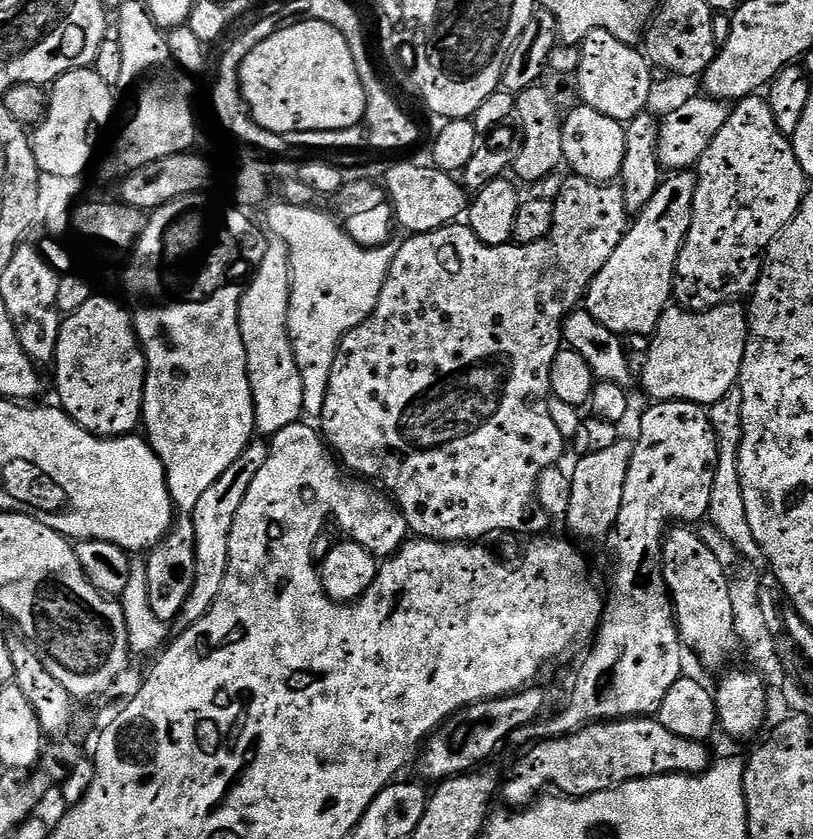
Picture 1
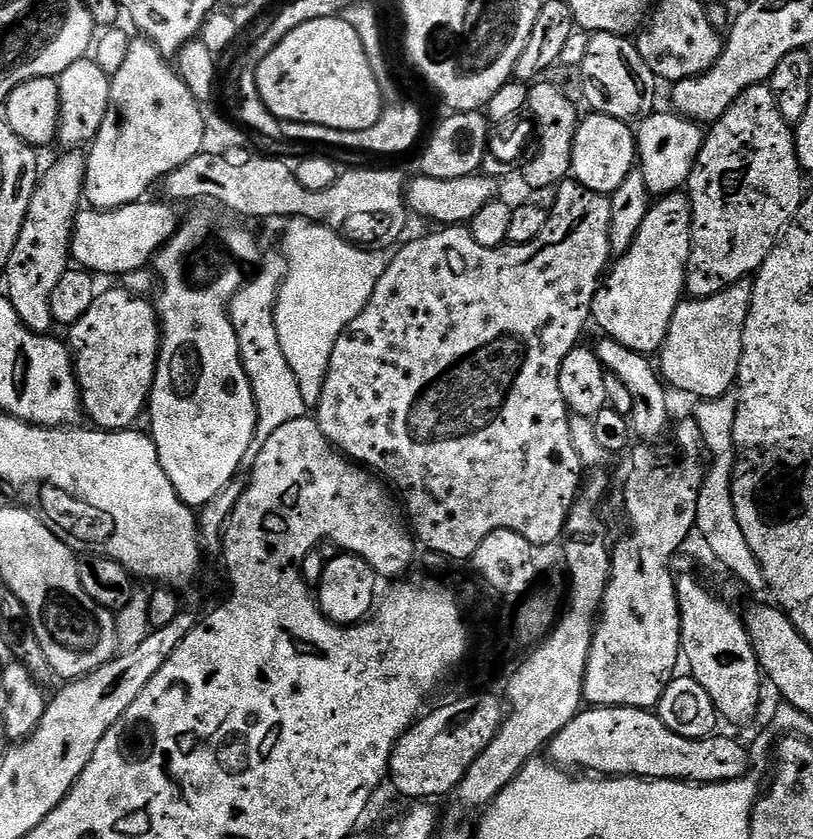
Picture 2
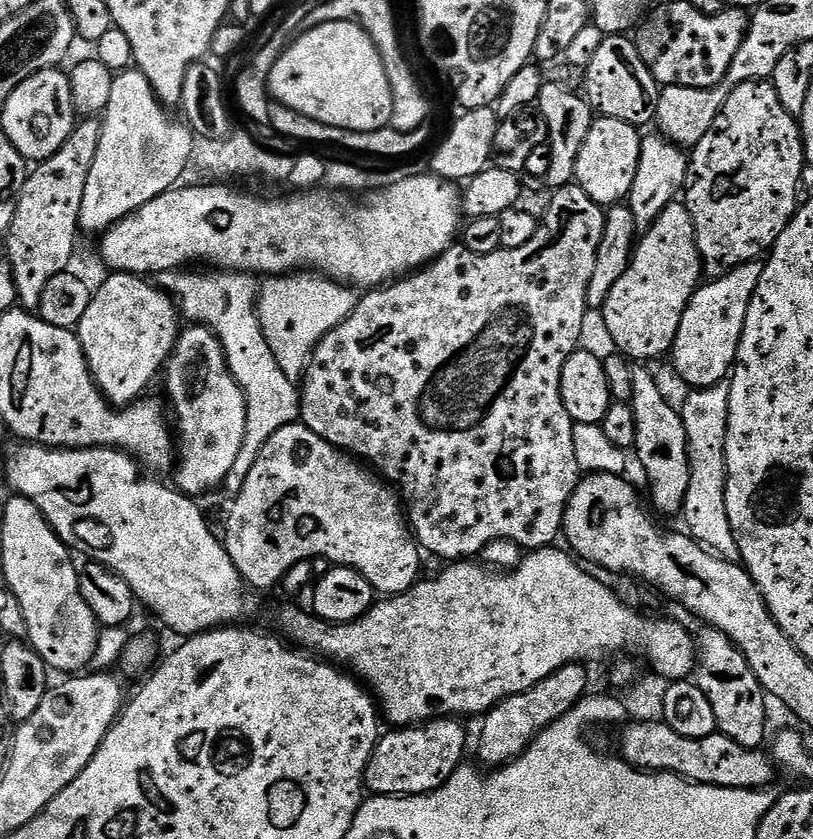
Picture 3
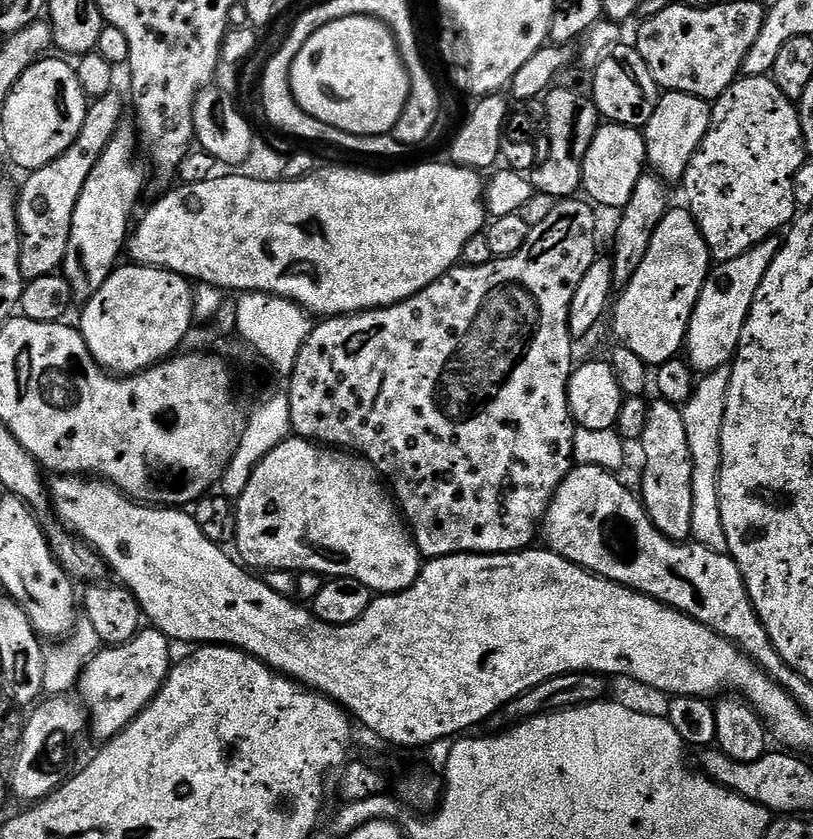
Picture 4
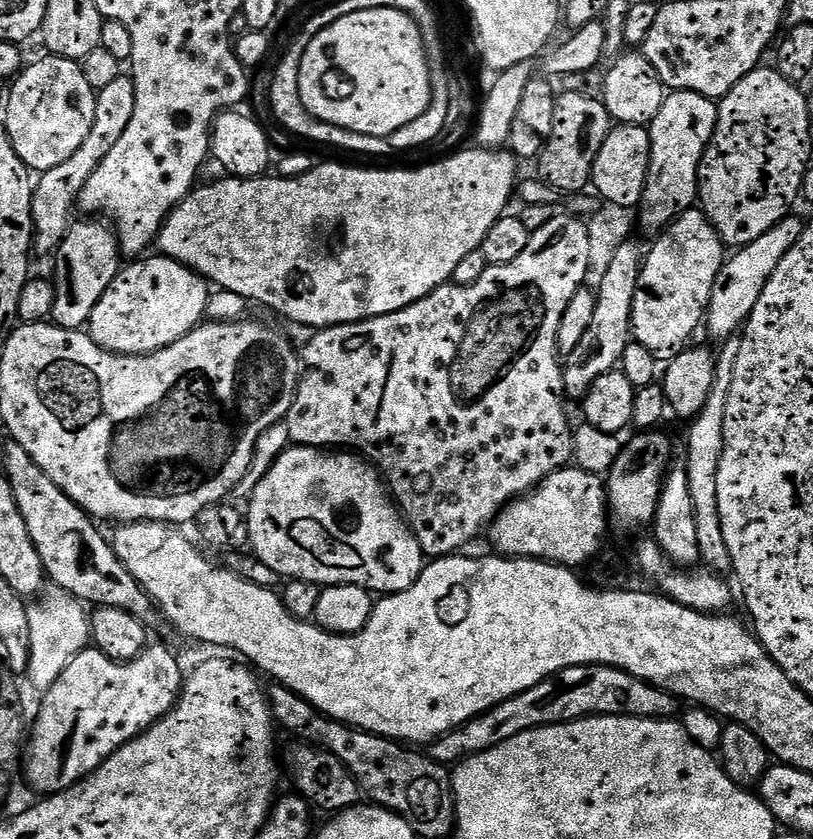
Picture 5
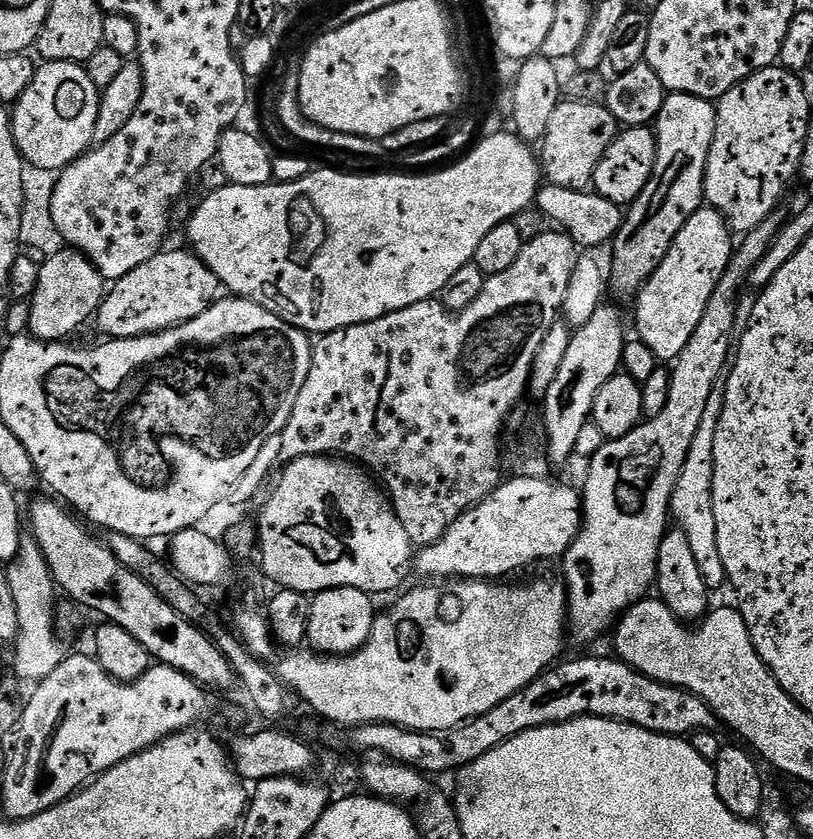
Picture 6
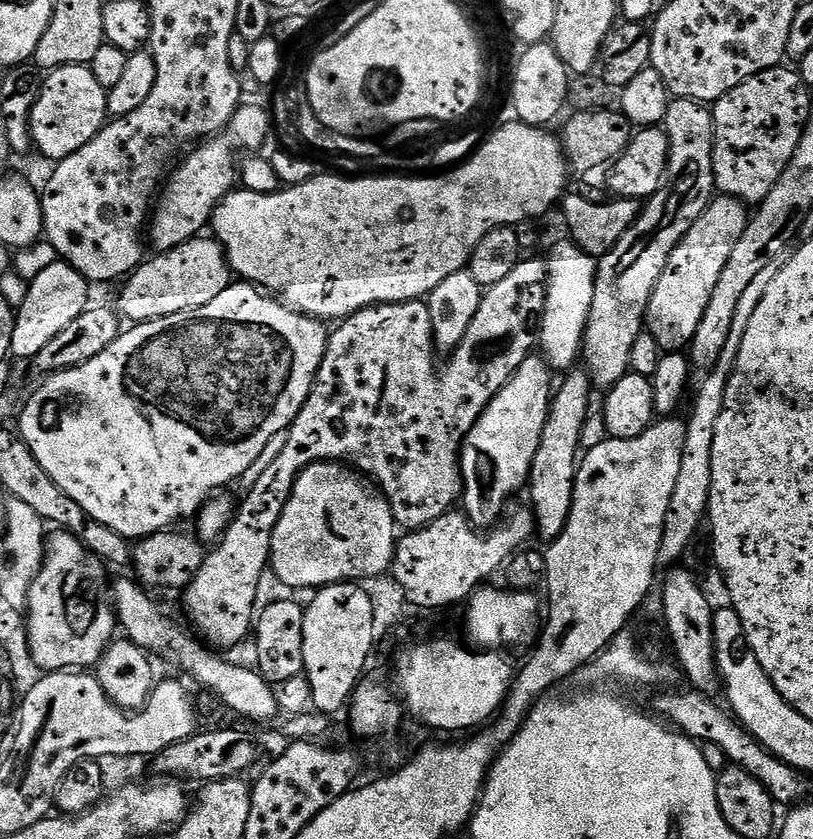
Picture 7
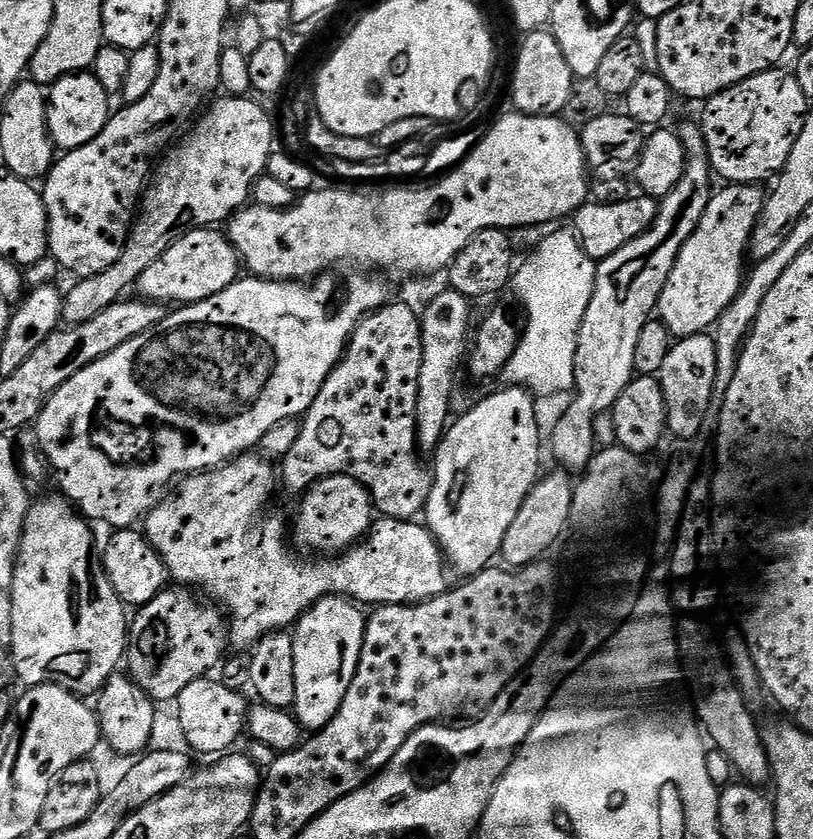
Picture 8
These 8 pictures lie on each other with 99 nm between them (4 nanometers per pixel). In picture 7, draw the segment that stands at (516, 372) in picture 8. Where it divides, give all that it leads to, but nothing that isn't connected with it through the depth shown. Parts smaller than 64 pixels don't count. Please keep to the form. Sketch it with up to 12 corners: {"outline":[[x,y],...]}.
{"outline":[[571,239],[546,256],[538,344],[553,370],[582,352],[597,261]]}

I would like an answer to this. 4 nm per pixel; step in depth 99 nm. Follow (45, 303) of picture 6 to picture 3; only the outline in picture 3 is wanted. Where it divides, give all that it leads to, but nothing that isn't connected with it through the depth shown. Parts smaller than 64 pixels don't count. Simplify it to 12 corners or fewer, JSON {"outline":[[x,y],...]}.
{"outline":[[140,71],[113,75],[81,233],[183,181],[194,133]]}

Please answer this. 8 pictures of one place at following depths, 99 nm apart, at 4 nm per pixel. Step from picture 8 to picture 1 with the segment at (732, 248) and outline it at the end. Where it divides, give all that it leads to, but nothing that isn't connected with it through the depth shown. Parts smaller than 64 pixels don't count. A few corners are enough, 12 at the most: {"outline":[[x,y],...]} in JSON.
{"outline":[[696,174],[661,179],[588,287],[586,311],[651,337],[674,296]]}

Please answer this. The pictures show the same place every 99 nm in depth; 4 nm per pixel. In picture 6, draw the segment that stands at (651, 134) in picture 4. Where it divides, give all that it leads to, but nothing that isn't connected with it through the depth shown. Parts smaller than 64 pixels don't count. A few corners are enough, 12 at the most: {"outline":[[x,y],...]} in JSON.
{"outline":[[673,92],[650,182],[611,241],[635,297],[705,203],[716,104]]}

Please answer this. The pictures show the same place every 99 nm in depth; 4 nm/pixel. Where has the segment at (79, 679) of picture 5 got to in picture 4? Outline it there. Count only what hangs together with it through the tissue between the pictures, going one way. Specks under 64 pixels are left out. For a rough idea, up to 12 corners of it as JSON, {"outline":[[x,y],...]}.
{"outline":[[144,626],[80,675],[90,732],[113,740],[162,690],[170,641]]}

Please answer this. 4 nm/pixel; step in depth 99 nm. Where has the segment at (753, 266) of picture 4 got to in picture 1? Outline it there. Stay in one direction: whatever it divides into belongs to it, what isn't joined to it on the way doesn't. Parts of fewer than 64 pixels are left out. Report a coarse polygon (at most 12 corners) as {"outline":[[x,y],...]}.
{"outline":[[743,303],[664,309],[638,380],[710,406],[737,387]]}

